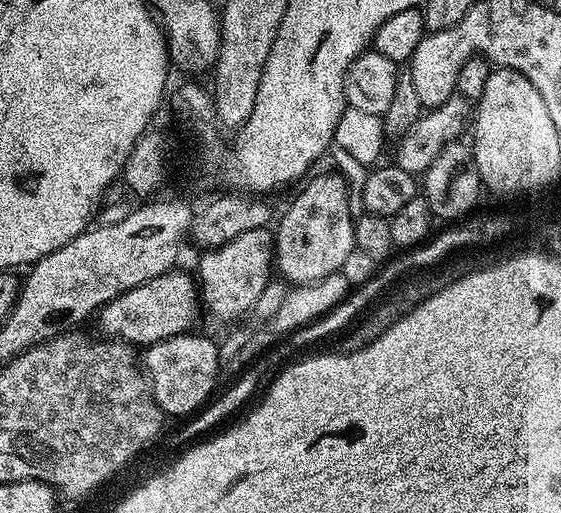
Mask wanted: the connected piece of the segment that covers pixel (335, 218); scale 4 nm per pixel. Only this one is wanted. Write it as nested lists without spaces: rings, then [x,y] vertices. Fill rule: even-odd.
[[[339,174],[314,176],[303,185],[305,188],[293,198],[292,205],[285,210],[284,217],[280,220],[280,225],[278,220],[274,228],[274,264],[279,275],[281,272],[292,286],[316,284],[322,278],[341,271],[345,267],[343,264],[356,252],[356,221],[350,212],[347,181]]]

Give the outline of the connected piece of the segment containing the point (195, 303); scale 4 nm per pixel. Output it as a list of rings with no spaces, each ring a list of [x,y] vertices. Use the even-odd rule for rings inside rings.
[[[173,270],[134,290],[126,290],[118,298],[99,309],[100,328],[105,337],[122,340],[133,346],[157,344],[171,336],[183,336],[196,319],[202,316],[202,292],[197,281],[181,270]],[[141,344],[141,345],[140,345]]]

